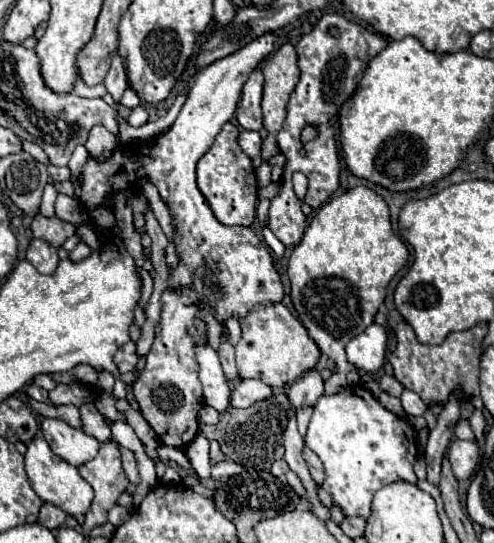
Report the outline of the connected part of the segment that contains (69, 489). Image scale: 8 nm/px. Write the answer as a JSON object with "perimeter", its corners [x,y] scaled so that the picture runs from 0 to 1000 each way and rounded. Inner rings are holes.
{"perimeter":[[[69,805],[65,816],[57,820],[57,831],[49,838],[53,845],[53,875],[57,875],[57,886],[65,893],[65,901],[73,904],[73,912],[85,919],[85,923],[101,923],[109,930],[117,930],[121,937],[130,937],[134,945],[142,948],[154,948],[158,963],[170,959],[170,948],[186,926],[186,915],[190,915],[190,904],[186,897],[162,878],[158,864],[146,860],[142,853],[126,849],[113,834],[105,834],[101,820],[93,816],[93,808],[85,805]]]}

